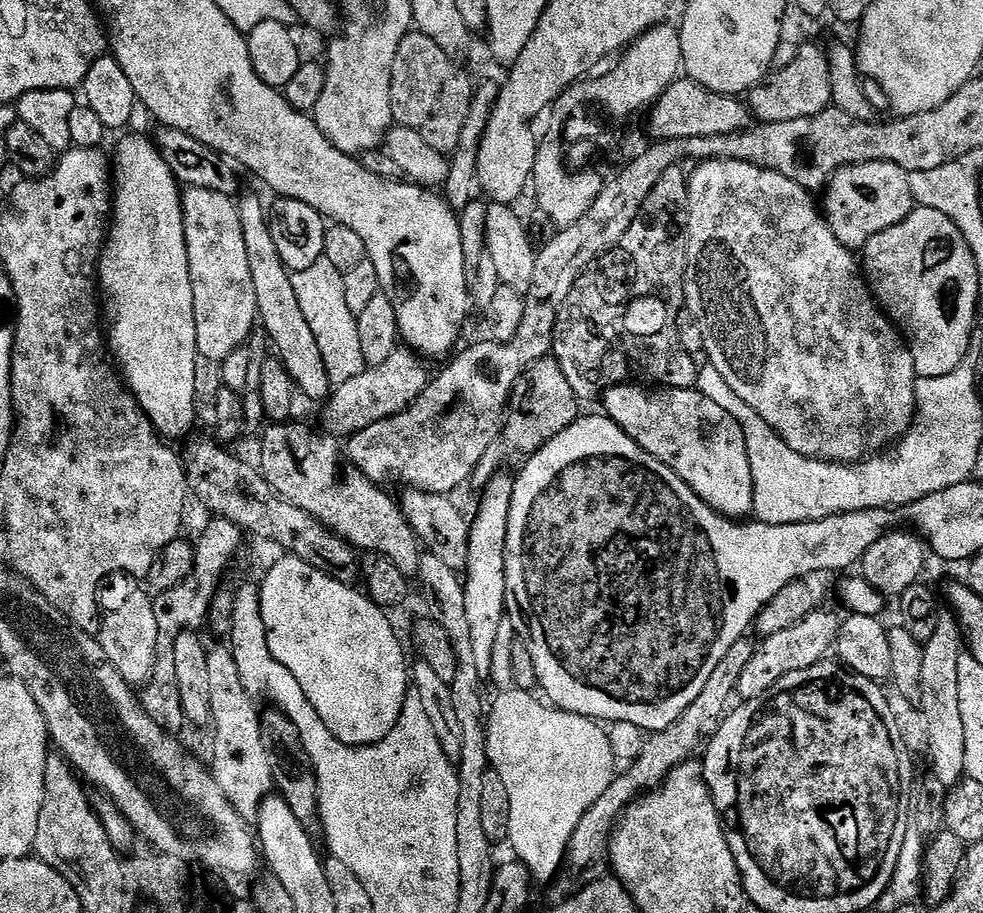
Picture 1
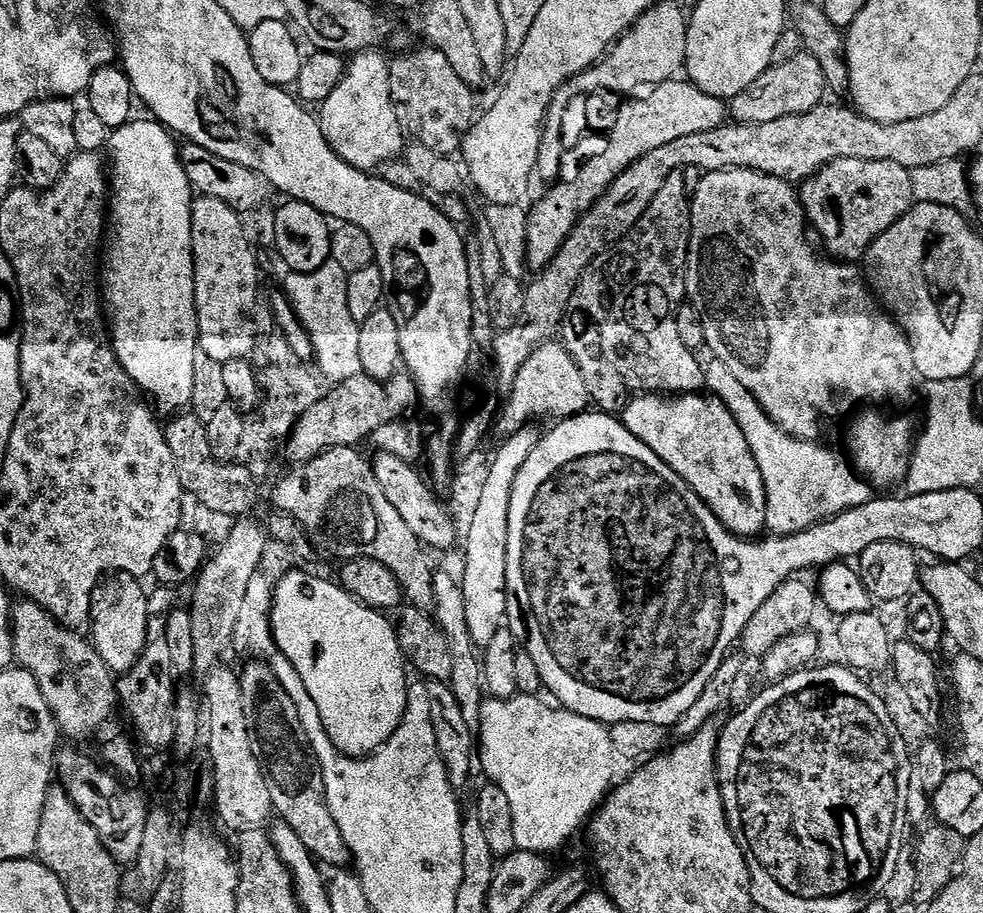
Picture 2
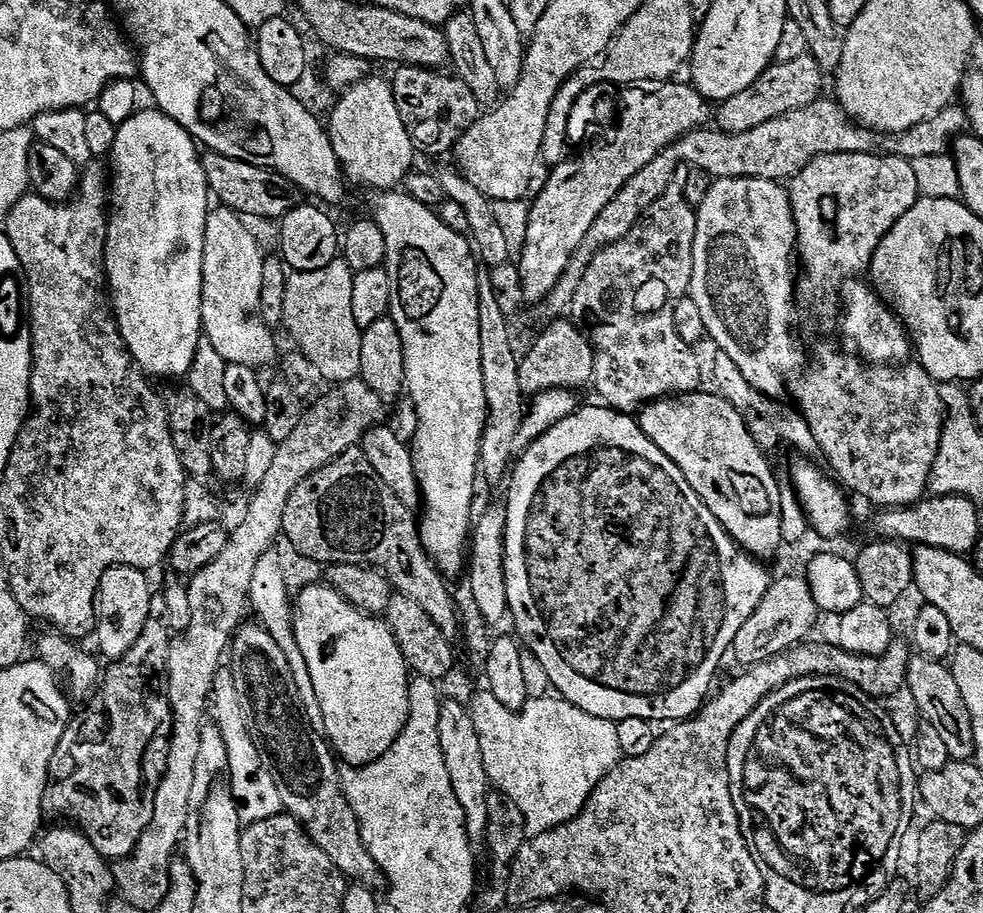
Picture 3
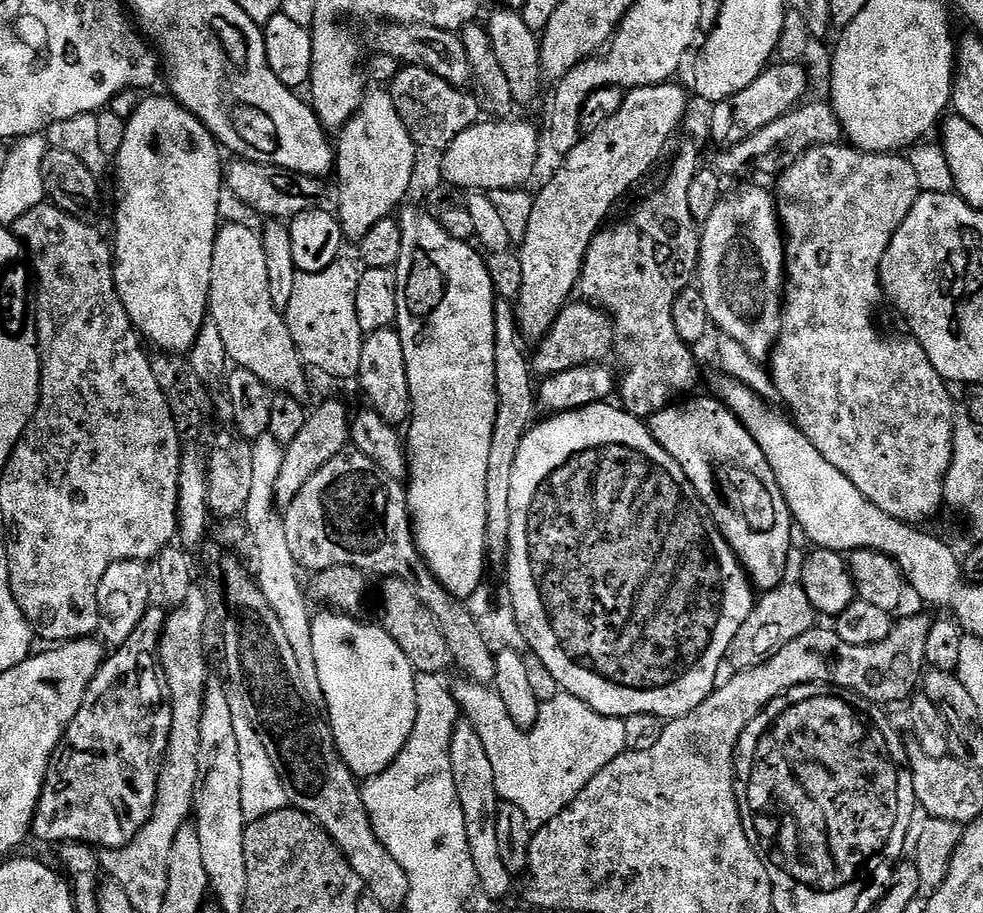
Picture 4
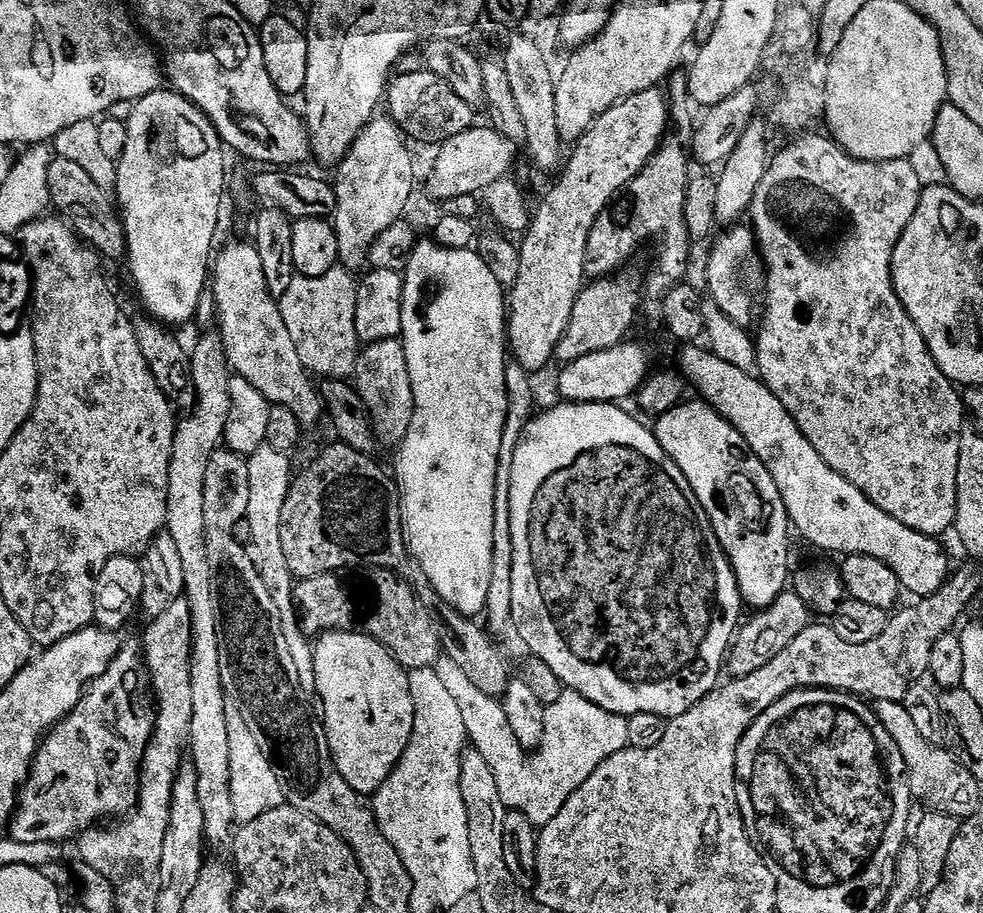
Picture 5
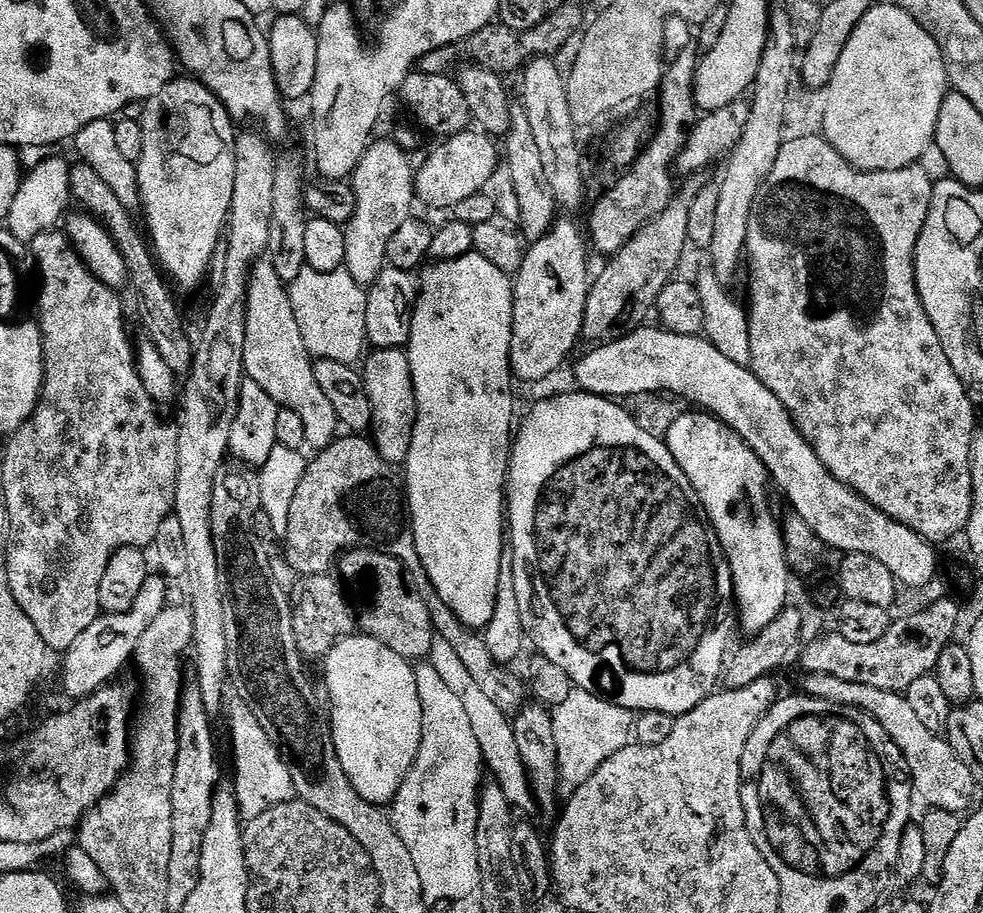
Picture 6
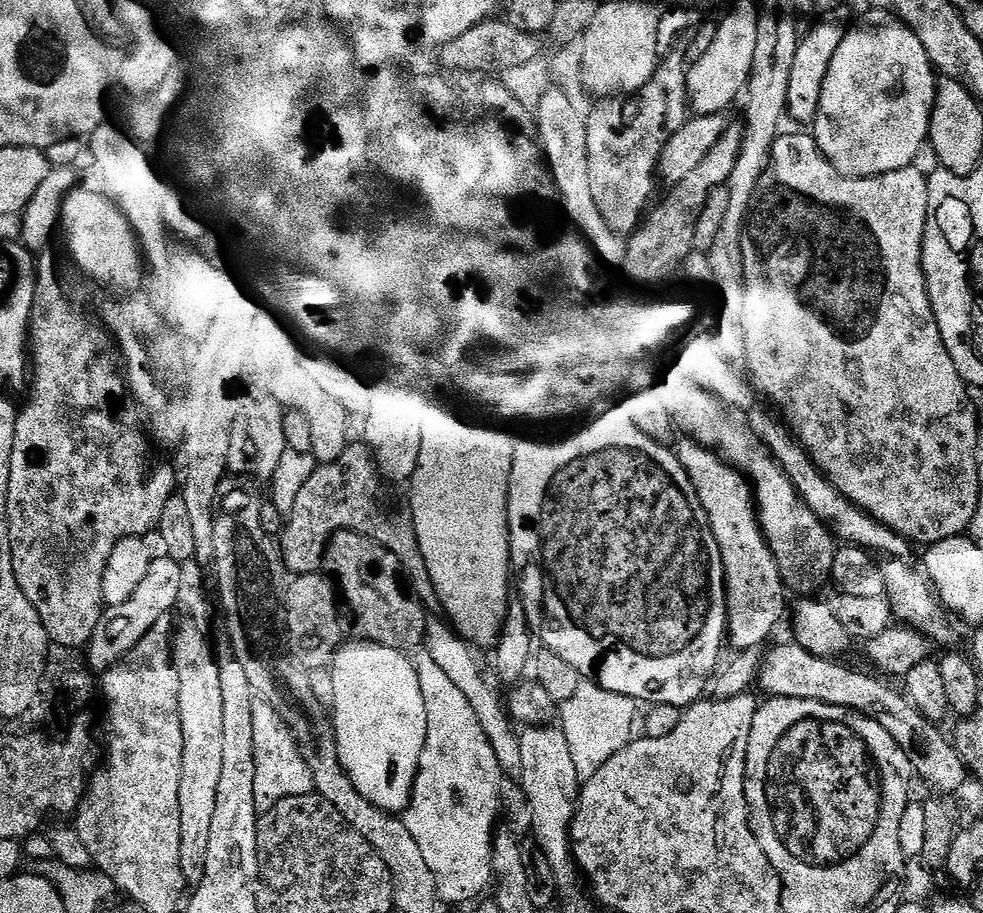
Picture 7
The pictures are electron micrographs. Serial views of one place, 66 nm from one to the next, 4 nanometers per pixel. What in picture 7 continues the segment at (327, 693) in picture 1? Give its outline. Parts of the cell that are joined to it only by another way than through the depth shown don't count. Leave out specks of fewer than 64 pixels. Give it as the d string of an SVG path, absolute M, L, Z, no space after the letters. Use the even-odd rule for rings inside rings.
M348 642L343 645L341 653L338 654L338 660L332 664L330 669L330 676L332 676L332 708L330 704L330 719L336 729L338 758L340 759L340 765L346 770L350 782L354 782L358 794L362 794L362 798L366 798L366 802L378 806L384 812L403 814L407 812L408 803L412 801L412 787L420 769L420 759L422 758L422 750L426 742L426 702L422 698L422 690L418 686L416 666L411 659L408 661L409 657L405 653L398 651L397 648L387 648L381 644L369 644L367 642L355 643L351 644L351 642Z

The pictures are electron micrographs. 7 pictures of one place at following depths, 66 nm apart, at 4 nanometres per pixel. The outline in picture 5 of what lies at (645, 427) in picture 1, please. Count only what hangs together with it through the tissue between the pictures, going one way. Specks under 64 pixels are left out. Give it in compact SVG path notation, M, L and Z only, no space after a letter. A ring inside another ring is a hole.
M700 398L695 399L681 402L659 416L654 424L656 440L662 450L666 450L670 459L679 466L682 474L686 474L698 502L702 502L714 526L716 537L720 539L720 544L728 555L728 562L736 575L740 596L743 597L745 605L752 610L763 610L770 607L790 584L788 555L792 552L794 529L788 518L786 502L782 502L778 482L774 482L770 470L766 470L762 458L754 454L746 438L711 404Z

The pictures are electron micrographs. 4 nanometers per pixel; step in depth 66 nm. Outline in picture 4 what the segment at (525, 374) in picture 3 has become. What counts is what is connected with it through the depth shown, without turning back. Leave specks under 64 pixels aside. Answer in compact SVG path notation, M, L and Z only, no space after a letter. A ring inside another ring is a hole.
M587 302L576 303L565 304L552 329L539 341L540 349L530 360L531 371L537 377L556 376L564 370L603 361L603 356L613 351L614 333L608 313Z

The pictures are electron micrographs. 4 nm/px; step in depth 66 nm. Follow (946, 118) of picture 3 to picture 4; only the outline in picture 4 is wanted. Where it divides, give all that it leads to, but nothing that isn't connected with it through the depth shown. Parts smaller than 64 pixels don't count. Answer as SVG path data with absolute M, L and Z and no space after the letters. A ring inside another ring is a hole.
M801 103L782 118L770 122L770 126L758 130L758 134L746 138L746 142L738 142L738 146L717 151L716 161L714 161L716 171L724 178L740 176L747 168L757 168L760 172L779 174L785 172L798 157L810 149L823 144L841 143L840 123L831 103L808 103Z

